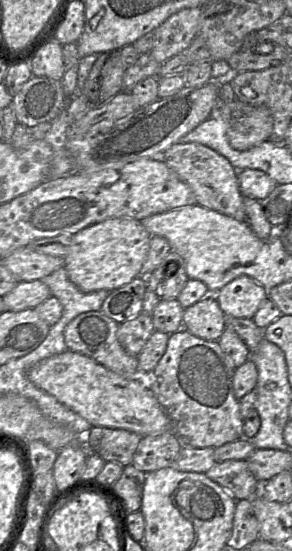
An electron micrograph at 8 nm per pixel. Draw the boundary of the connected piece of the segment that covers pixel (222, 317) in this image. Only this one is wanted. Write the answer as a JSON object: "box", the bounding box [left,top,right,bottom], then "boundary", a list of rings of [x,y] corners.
{"box":[183,293,227,341],"boundary":[[[209,293],[184,310],[183,328],[204,340],[218,341],[226,327],[227,316],[215,294]]]}

